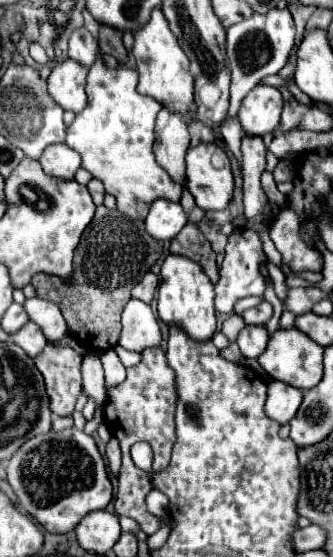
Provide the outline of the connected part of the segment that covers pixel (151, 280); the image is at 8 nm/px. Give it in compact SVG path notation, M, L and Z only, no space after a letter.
M147 271L145 277L139 281L139 285L135 285L135 289L131 291L131 297L149 303L153 299L153 295L155 295L157 283L159 283L159 277L153 271Z

